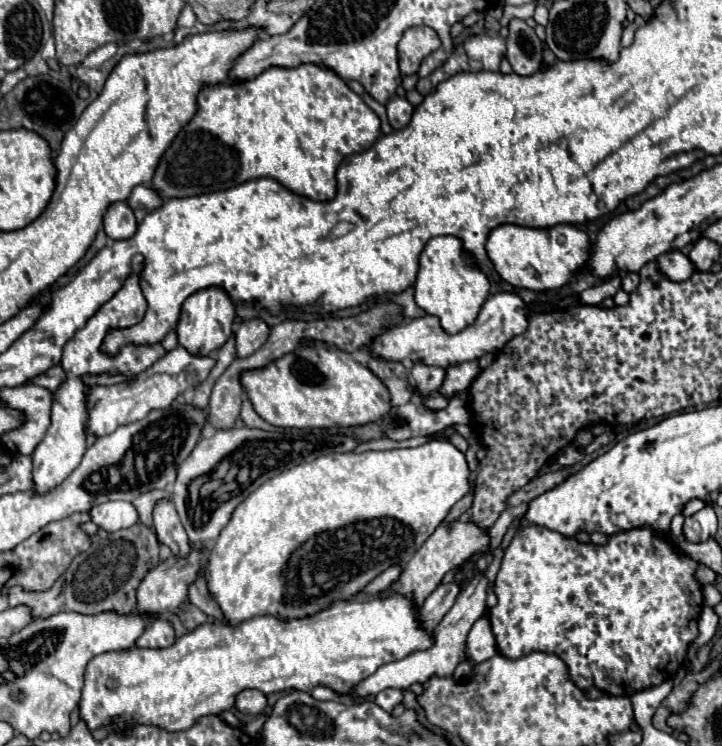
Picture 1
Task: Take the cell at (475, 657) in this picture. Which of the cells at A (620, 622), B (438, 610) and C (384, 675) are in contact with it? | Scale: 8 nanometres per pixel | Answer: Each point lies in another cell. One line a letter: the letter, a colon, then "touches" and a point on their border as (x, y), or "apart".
A: touches (493, 634)
B: apart
C: touches (465, 641)

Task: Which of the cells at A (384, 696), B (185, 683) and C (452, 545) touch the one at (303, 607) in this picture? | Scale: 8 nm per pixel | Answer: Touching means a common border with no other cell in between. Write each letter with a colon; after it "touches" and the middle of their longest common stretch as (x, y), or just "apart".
A: apart
B: touches (291, 618)
C: touches (422, 544)

